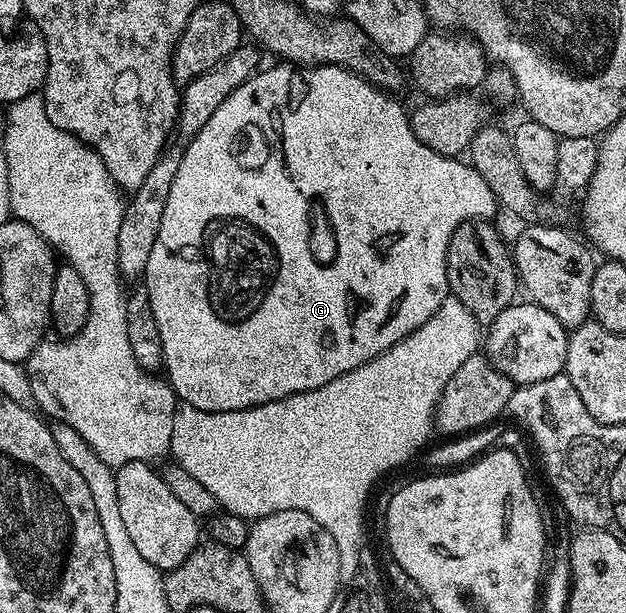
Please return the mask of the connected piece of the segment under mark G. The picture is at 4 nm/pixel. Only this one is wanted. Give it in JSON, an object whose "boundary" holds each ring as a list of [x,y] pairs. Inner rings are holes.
{"boundary":[[[278,61],[275,64],[275,67],[270,67],[267,71],[259,70],[250,79],[239,85],[216,109],[216,113],[213,113],[208,123],[185,144],[180,167],[176,172],[174,182],[172,182],[172,189],[169,190],[168,201],[161,218],[160,231],[156,236],[152,253],[149,254],[144,274],[144,286],[152,301],[152,317],[156,321],[156,329],[160,329],[165,378],[181,402],[192,405],[201,411],[243,411],[249,407],[259,407],[289,395],[320,389],[320,385],[328,385],[328,381],[336,381],[336,377],[340,377],[344,373],[372,361],[380,353],[392,349],[392,345],[396,345],[404,337],[408,337],[408,333],[420,329],[420,325],[424,325],[424,321],[428,321],[428,317],[432,317],[432,313],[436,313],[436,309],[440,309],[440,305],[448,298],[450,286],[446,280],[446,258],[448,257],[448,241],[452,241],[452,233],[456,233],[458,226],[470,219],[489,220],[494,207],[496,211],[496,200],[492,189],[488,187],[488,181],[484,181],[484,177],[480,177],[480,173],[469,162],[453,155],[441,155],[428,149],[428,145],[423,145],[421,141],[416,141],[416,133],[412,133],[407,108],[402,108],[394,100],[397,98],[391,92],[383,91],[381,87],[374,86],[367,79],[363,79],[361,75],[354,71],[348,71],[345,67],[329,65],[304,67],[285,61]]]}

